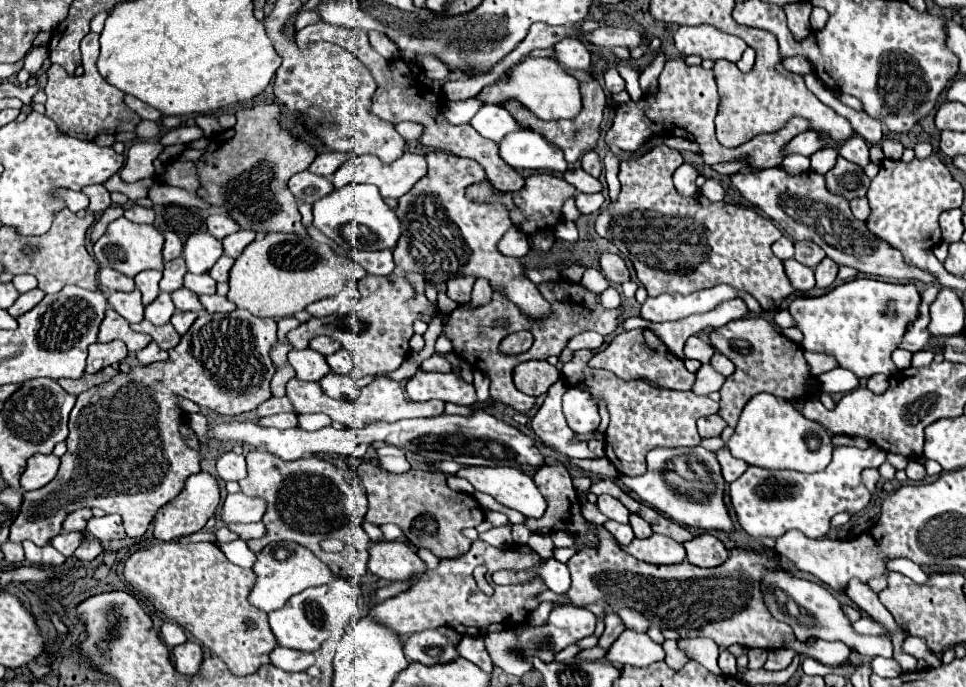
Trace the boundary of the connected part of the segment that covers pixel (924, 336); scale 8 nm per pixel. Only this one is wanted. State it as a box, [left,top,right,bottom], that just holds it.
[897,295,935,353]

